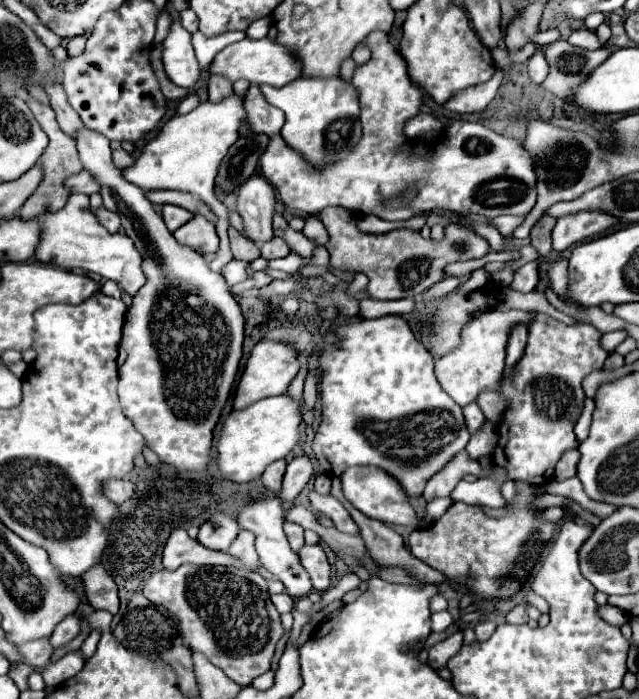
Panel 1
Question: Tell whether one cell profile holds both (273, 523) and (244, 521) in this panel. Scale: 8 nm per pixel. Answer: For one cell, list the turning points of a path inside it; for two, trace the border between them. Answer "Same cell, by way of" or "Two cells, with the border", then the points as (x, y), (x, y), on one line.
Same cell, by way of (262, 528)

